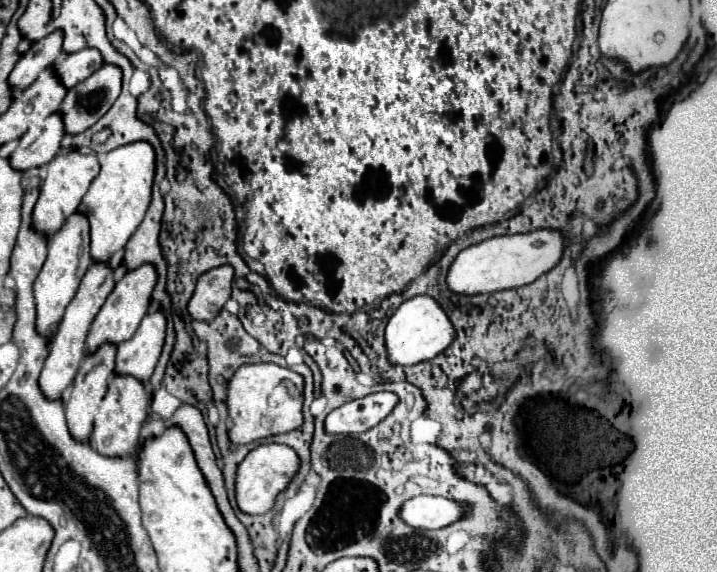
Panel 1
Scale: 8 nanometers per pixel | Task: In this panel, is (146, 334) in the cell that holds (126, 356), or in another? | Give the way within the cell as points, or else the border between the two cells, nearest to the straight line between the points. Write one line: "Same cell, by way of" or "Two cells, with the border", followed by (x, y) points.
Same cell, by way of (135, 345)

